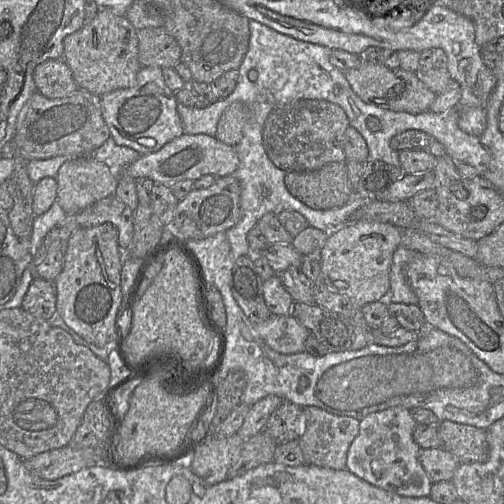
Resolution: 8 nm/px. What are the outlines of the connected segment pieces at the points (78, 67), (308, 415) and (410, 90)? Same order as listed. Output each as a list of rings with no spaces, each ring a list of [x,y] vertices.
[[[100,8],[96,17],[63,40],[63,57],[79,89],[103,96],[117,89],[133,87],[141,68],[137,30],[122,15]]]
[[[316,406],[302,408],[298,442],[305,463],[336,470],[346,469],[347,452],[358,432],[359,420],[354,417],[335,415]]]
[[[362,61],[358,67],[343,72],[355,94],[364,102],[379,108],[418,114],[429,110],[437,96],[420,80],[417,73],[409,72],[401,68],[389,69],[379,62]]]

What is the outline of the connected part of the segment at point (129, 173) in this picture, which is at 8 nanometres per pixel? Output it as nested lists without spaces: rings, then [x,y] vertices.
[[[183,134],[165,144],[157,152],[141,155],[137,161],[125,167],[118,177],[149,178],[154,183],[170,187],[178,181],[194,181],[204,175],[229,176],[238,166],[239,157],[235,147],[220,142],[216,136]]]

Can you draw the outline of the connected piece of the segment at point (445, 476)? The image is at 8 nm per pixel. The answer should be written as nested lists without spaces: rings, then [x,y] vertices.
[[[442,447],[420,448],[418,458],[432,483],[452,480],[460,464],[453,454]]]

